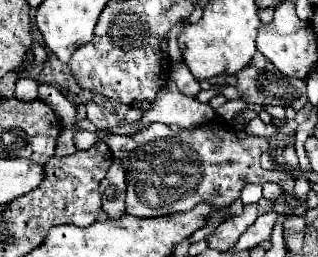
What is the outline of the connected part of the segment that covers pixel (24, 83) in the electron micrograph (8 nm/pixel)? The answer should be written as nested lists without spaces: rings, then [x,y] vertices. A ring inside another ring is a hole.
[[[20,78],[16,82],[16,98],[22,102],[34,102],[38,98],[38,82],[32,78]]]

